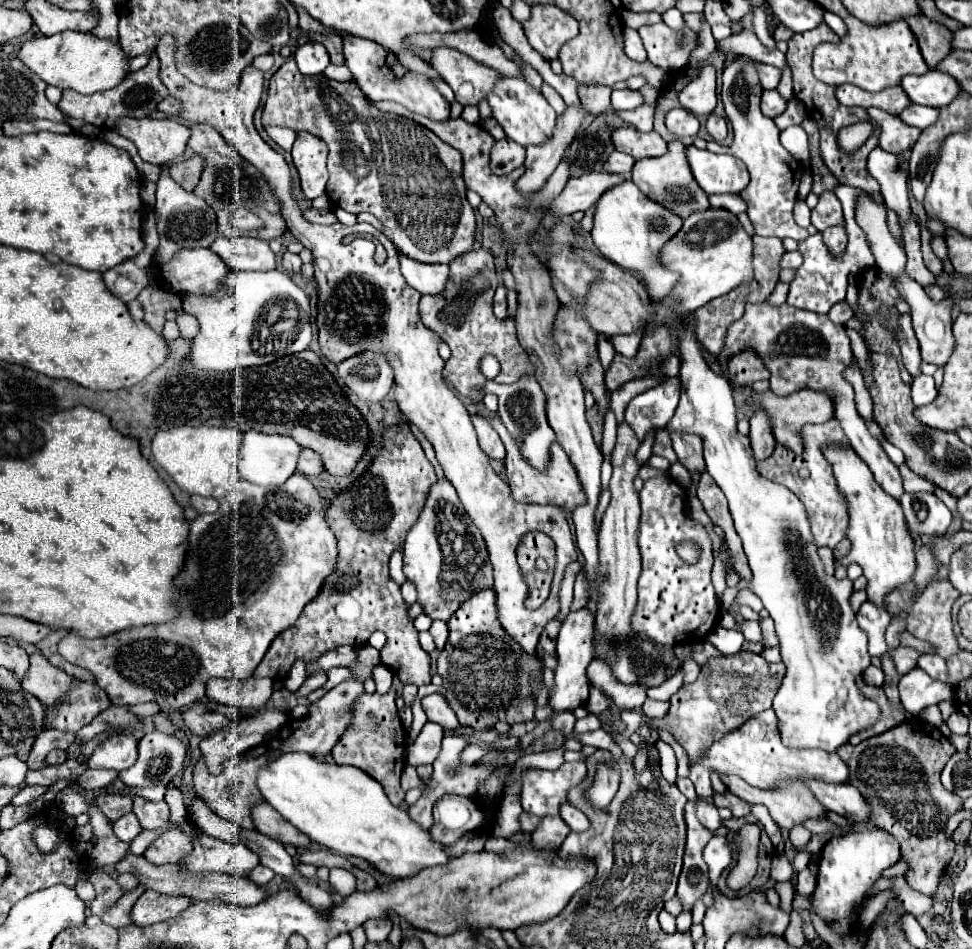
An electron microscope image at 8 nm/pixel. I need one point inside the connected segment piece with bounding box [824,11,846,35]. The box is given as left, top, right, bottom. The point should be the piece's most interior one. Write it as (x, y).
(836, 23)

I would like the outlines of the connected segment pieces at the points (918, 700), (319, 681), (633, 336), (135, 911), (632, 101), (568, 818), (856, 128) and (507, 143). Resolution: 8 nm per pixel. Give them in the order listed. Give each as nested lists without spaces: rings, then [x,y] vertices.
[[[920,667],[902,675],[898,689],[904,709],[914,717],[918,717],[930,705],[938,705],[942,701],[954,701],[954,687],[932,679]]]
[[[314,673],[314,675],[312,675],[312,677],[308,677],[308,679],[306,679],[306,683],[296,691],[296,695],[306,697],[308,693],[312,693],[312,691],[320,689],[322,685],[324,685],[324,675],[322,675],[322,673]]]
[[[630,333],[630,335],[618,335],[618,337],[614,337],[612,343],[614,343],[614,349],[620,355],[634,355],[638,351],[640,339],[642,339],[640,333]]]
[[[144,891],[130,911],[130,919],[138,927],[160,923],[176,917],[192,903],[190,897],[172,897],[156,891]]]
[[[620,89],[620,91],[612,91],[612,105],[618,111],[622,111],[622,109],[638,109],[640,105],[644,105],[644,97],[638,91]]]
[[[564,803],[560,807],[560,817],[568,823],[568,827],[572,831],[586,831],[588,829],[588,817],[582,811],[574,809],[570,803]]]
[[[870,123],[844,127],[844,131],[840,131],[840,135],[838,135],[838,143],[840,143],[842,149],[846,149],[850,153],[856,147],[860,147],[864,143],[864,139],[870,137],[870,133],[872,133],[872,125]]]
[[[502,139],[496,141],[496,147],[492,147],[492,155],[490,155],[490,167],[496,175],[508,175],[512,173],[516,167],[524,165],[526,159],[526,149],[518,143],[514,143],[512,139]]]

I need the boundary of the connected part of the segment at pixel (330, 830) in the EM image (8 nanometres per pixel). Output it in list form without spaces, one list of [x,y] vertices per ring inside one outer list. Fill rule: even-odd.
[[[284,753],[258,771],[256,787],[260,789],[264,801],[268,801],[286,821],[298,827],[298,831],[308,835],[312,841],[342,855],[362,857],[368,863],[376,865],[376,869],[380,869],[386,875],[408,877],[416,875],[424,867],[444,865],[450,859],[444,853],[444,845],[432,841],[430,833],[424,831],[418,823],[414,823],[404,809],[394,807],[388,801],[384,789],[376,779],[372,779],[370,775],[352,765],[322,763],[320,759],[308,753]]]

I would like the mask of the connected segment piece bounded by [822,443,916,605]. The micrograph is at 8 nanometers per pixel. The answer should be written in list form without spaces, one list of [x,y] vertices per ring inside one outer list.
[[[824,445],[824,457],[832,465],[834,479],[838,485],[838,491],[842,493],[846,507],[848,507],[848,529],[846,539],[852,543],[852,549],[848,555],[835,560],[838,565],[849,566],[858,563],[864,569],[864,577],[868,579],[868,601],[876,605],[884,605],[886,593],[896,589],[898,585],[904,585],[914,569],[914,539],[908,535],[908,529],[904,525],[904,513],[896,499],[892,499],[874,479],[868,465],[848,447],[848,445]]]

